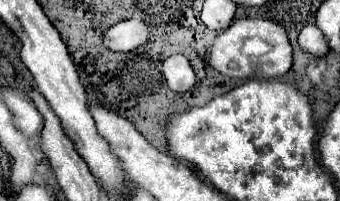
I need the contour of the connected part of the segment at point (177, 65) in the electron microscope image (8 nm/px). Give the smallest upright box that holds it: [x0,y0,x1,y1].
[163,54,197,92]

